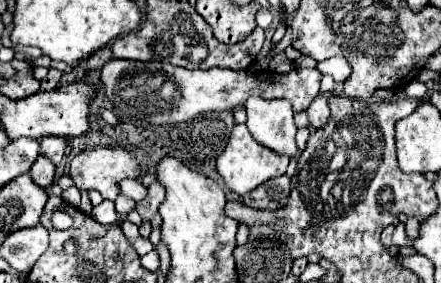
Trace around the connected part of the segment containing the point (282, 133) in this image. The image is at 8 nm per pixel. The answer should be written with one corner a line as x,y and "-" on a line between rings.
250,97
246,101
248,121
252,137
264,147
274,149
278,155
294,157
296,155
296,125
292,121
292,107
282,99
258,99

